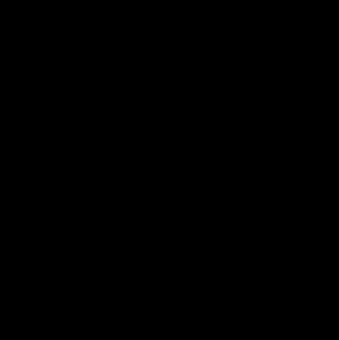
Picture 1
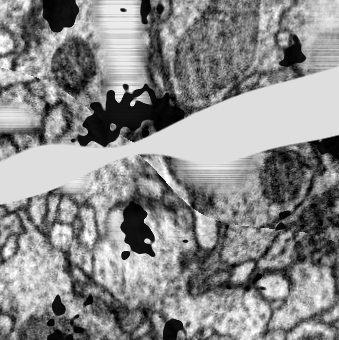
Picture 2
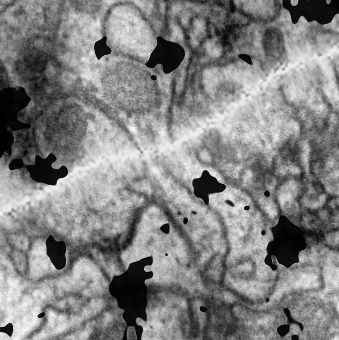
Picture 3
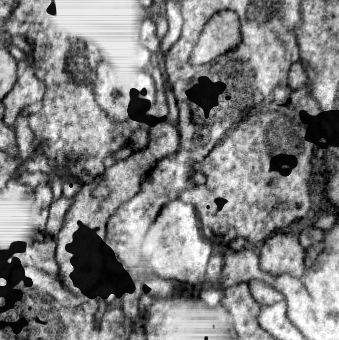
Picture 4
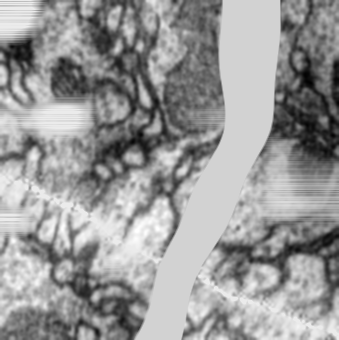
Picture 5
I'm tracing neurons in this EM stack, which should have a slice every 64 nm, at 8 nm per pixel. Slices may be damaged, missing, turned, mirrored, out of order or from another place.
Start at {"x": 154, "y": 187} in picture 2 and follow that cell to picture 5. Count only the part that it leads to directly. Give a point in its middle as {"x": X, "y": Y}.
{"x": 105, "y": 174}

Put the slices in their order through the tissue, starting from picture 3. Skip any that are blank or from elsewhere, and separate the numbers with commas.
3, 4, 5, 2

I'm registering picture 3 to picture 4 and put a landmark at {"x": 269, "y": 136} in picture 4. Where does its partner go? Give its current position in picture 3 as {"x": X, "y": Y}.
{"x": 79, "y": 132}

